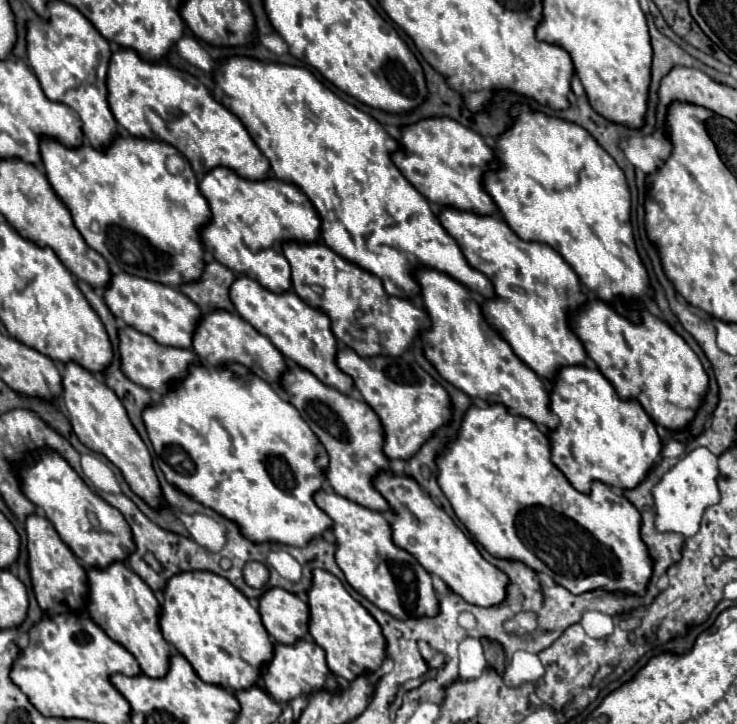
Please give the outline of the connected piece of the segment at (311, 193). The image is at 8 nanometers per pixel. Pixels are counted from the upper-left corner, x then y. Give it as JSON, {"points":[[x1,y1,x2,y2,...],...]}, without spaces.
{"points":[[233,57,225,61,215,73,213,97,241,119,259,151,269,159,273,175,279,181,295,185,311,199,321,217,323,243,343,259,377,275,389,295,409,301,419,299,421,289,415,279,415,271,435,269,477,291,485,299,495,297,489,277,467,263,457,241,439,223,431,203,421,193,417,193,417,189,391,161,391,145,397,141,391,139,383,125,377,123,371,115,345,103,321,81,317,81,309,69,261,63,249,57]]}

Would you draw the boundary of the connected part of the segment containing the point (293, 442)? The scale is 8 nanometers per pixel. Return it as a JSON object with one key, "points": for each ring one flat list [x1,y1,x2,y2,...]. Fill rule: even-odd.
{"points":[[193,365,189,375,177,383,171,393,143,411,143,421,155,455,161,459,157,463,165,479,197,503,237,523,249,541,305,547,311,539,321,537,333,527,329,515,323,513,313,499,313,495,323,489,325,469,329,465,325,447,301,419,299,411,249,369,241,365,227,365,223,369]]}

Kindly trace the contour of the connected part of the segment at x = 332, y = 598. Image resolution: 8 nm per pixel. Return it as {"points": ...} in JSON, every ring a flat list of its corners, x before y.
{"points":[[321,569,313,571,313,587,309,589,307,597,311,609,309,633,315,643,325,649,329,669,345,681,375,673,387,655,387,641,373,615,347,593,335,575]]}

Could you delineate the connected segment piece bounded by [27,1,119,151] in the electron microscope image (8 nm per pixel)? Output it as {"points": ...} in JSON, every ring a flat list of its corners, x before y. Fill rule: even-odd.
{"points":[[55,1,49,3,47,21,35,19,27,25,27,59,45,95,51,101,69,105,79,115,87,143,97,151,107,149,119,135,119,125,107,101,107,69,111,59,109,41,73,5]]}

